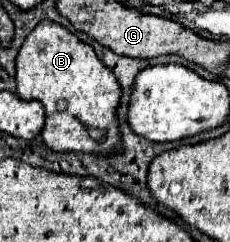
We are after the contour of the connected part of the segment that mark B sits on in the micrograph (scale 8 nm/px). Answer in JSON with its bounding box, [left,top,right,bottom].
[16,20,122,156]

